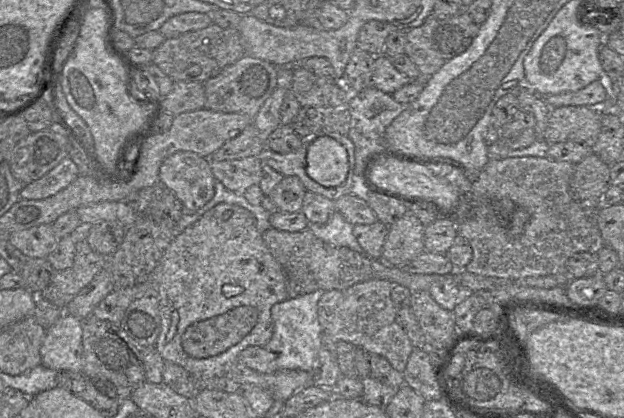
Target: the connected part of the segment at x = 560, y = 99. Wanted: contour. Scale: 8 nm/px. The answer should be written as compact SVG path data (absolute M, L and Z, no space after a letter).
M599 80L574 91L541 96L550 108L563 106L601 106L606 99L606 90Z

